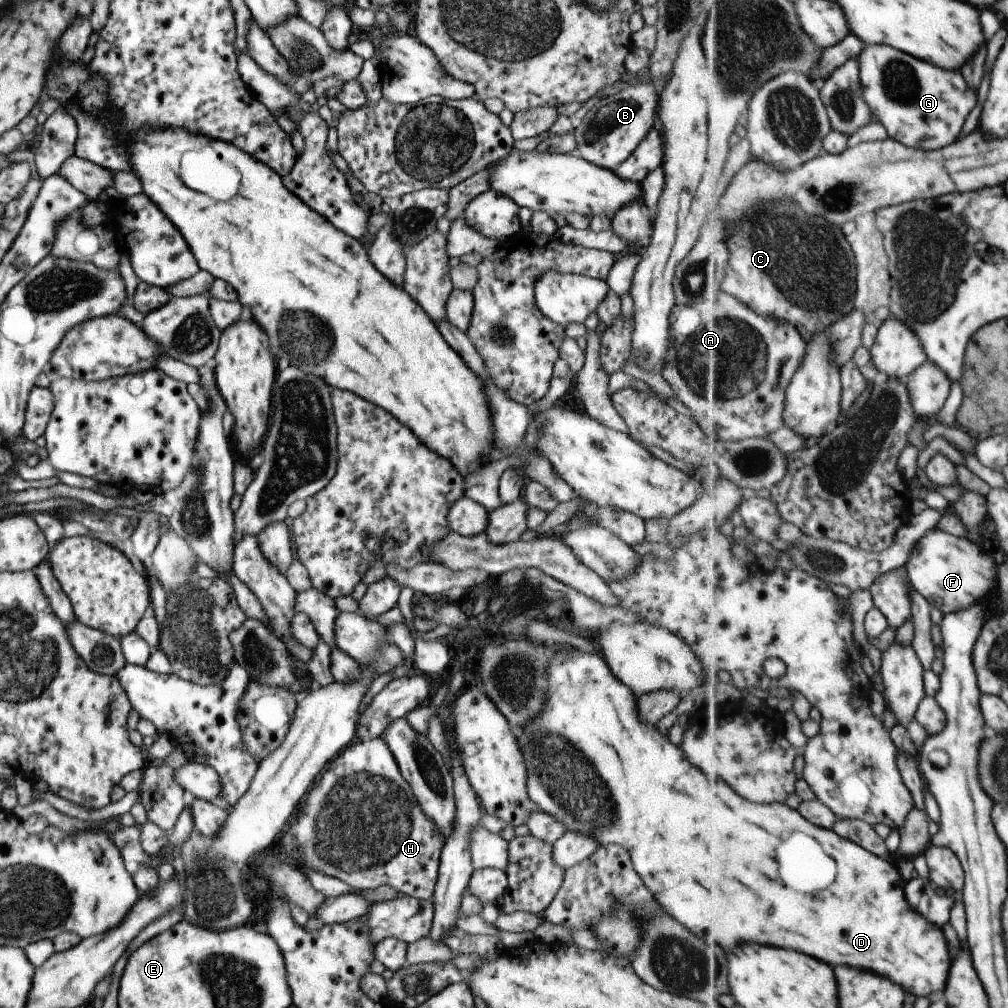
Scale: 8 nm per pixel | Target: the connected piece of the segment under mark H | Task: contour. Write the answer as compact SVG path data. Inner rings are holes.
M355 738L309 789L276 850L294 866L323 871L355 890L388 885L400 895L430 900L445 840L436 823L424 816L384 739L364 742ZM294 856L298 856L297 863Z

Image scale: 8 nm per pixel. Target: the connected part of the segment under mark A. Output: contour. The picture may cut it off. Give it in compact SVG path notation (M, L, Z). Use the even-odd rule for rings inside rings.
M722 290L717 296L701 297L696 303L674 306L671 313L670 342L668 342L667 354L665 355L666 360L664 360L664 365L661 366L661 375L670 384L674 394L682 401L682 404L686 405L693 421L712 439L718 434L721 440L742 442L752 437L771 437L776 430L780 430L782 426L787 425L787 419L784 418L787 410L787 392L791 388L792 382L795 381L796 374L800 372L800 366L804 364L807 356L808 341L803 334L800 334L800 330L796 326L792 326L790 322L784 322L784 320L768 318L768 315L752 310L752 307L748 306L743 299Z

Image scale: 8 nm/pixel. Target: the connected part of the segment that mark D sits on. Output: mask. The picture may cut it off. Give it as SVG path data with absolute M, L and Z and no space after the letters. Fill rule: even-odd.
M576 647L564 648L556 652L552 658L552 666L546 670L548 678L548 694L542 706L542 712L528 722L528 726L511 727L512 734L518 740L518 746L524 754L528 768L528 796L540 811L554 816L558 822L572 832L584 832L592 836L598 845L618 844L630 854L634 870L640 876L644 886L654 894L654 898L664 906L664 910L677 920L684 928L695 934L707 944L720 942L726 950L734 948L742 942L764 942L776 944L784 948L796 948L802 952L812 954L824 962L832 962L832 966L848 964L862 970L874 970L876 974L892 978L894 982L902 984L907 992L916 997L928 997L934 992L948 990L948 976L952 968L948 942L942 930L938 930L930 920L926 920L916 908L912 908L906 900L907 882L902 878L896 861L885 859L871 850L864 848L852 839L844 838L834 829L830 830L810 822L799 810L792 808L787 802L760 804L741 795L734 790L720 775L706 776L696 766L690 764L686 754L674 746L668 736L660 734L652 724L644 722L638 714L636 698L628 690L628 686L620 684L600 653L586 654Z

